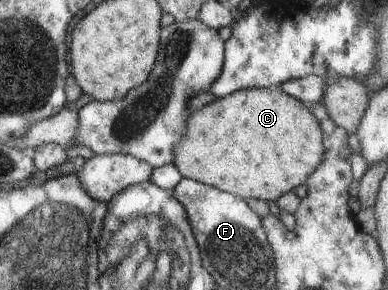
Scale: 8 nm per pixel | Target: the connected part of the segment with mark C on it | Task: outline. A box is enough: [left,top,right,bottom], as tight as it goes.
[172,86,324,202]

